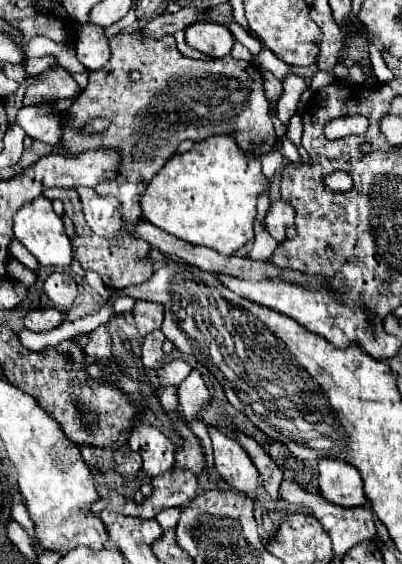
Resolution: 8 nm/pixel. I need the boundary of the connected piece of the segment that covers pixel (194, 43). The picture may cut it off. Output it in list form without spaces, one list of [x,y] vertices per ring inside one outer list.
[[[199,22],[185,30],[185,42],[187,42],[187,46],[191,46],[211,58],[223,58],[231,52],[231,46],[235,40],[225,24]]]

